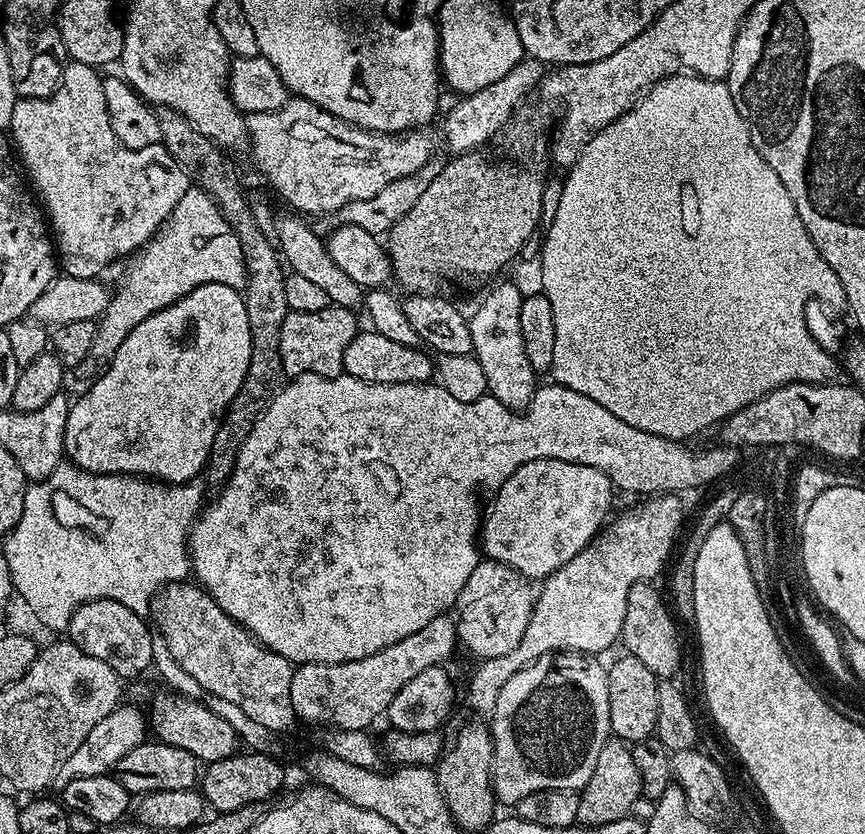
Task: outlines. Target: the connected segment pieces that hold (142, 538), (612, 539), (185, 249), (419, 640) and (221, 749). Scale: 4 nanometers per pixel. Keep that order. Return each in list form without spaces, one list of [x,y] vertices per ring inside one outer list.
[[[71,462],[61,463],[54,474],[50,474],[44,480],[37,480],[29,483],[26,490],[26,498],[22,506],[22,518],[18,518],[18,526],[3,537],[2,554],[8,563],[8,569],[12,575],[12,586],[15,595],[21,596],[28,603],[30,611],[36,615],[36,620],[40,624],[45,624],[54,631],[63,633],[67,629],[71,615],[78,610],[80,604],[89,603],[91,600],[112,599],[120,602],[123,606],[129,607],[136,613],[147,613],[152,607],[152,597],[156,595],[158,589],[169,582],[184,582],[190,576],[190,533],[192,531],[192,521],[196,519],[206,496],[196,489],[195,483],[187,484],[165,484],[157,482],[151,478],[141,478],[138,476],[97,476],[95,472],[83,472]]]
[[[648,498],[641,499],[629,512],[624,512],[616,521],[603,529],[588,547],[583,548],[566,566],[562,566],[554,574],[544,577],[535,597],[532,617],[526,632],[522,635],[521,642],[516,649],[504,657],[481,659],[476,665],[476,673],[472,676],[472,682],[468,686],[468,700],[472,708],[477,712],[477,717],[484,718],[492,713],[498,702],[498,694],[502,694],[502,686],[518,674],[526,666],[535,664],[537,660],[553,652],[579,652],[581,654],[601,654],[612,643],[621,639],[623,623],[626,615],[627,594],[630,586],[640,581],[655,581],[655,576],[664,568],[664,563],[674,552],[674,546],[640,546],[640,516],[644,514],[644,507],[648,506]]]
[[[189,186],[186,194],[182,194],[159,233],[131,257],[130,263],[120,289],[111,293],[106,310],[96,324],[94,346],[90,346],[93,361],[112,360],[118,354],[118,346],[126,342],[138,322],[146,322],[146,318],[178,302],[198,286],[221,284],[240,290],[248,280],[236,232],[221,214],[215,198],[195,186]]]
[[[445,614],[434,622],[422,626],[414,634],[406,634],[402,642],[378,650],[366,658],[337,664],[302,664],[292,673],[290,698],[297,717],[308,724],[324,724],[332,720],[331,727],[342,732],[362,732],[371,729],[376,719],[387,713],[394,694],[410,682],[410,678],[422,674],[427,668],[447,665],[452,651],[458,648],[456,620]]]
[[[171,690],[163,691],[153,698],[152,716],[150,712],[150,724],[154,732],[160,735],[157,736],[159,743],[190,750],[190,754],[194,754],[194,758],[205,765],[237,755],[238,737],[234,726],[230,726],[226,718],[218,718],[218,714],[214,714],[214,710],[210,710],[207,703],[189,700],[187,696],[181,696]]]

